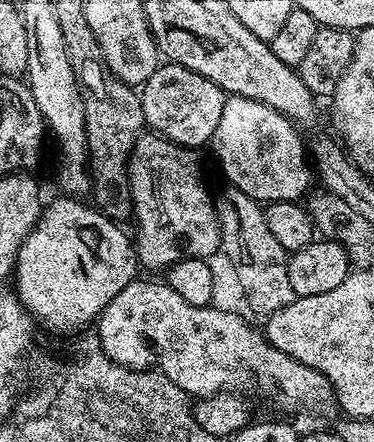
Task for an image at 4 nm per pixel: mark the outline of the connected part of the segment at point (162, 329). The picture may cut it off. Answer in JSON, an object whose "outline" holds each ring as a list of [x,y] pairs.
{"outline":[[[163,279],[130,281],[97,318],[98,348],[108,359],[127,369],[163,374],[191,399],[206,399],[219,393],[238,391],[243,395],[256,393],[287,413],[312,413],[315,417],[331,417],[337,413],[335,388],[325,375],[321,375],[321,371],[305,367],[305,363],[297,363],[297,359],[293,359],[293,355],[285,355],[285,351],[277,351],[277,347],[270,345],[266,336],[260,330],[258,333],[241,314],[215,308],[189,303]]]}

